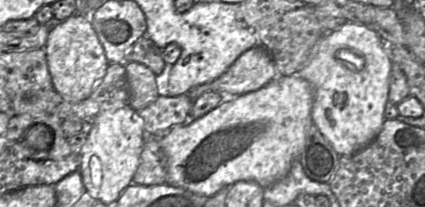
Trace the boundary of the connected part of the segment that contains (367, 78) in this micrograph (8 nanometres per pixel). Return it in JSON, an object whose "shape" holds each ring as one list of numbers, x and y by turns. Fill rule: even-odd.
{"shape":[[346,22,341,27,325,33,312,51,312,59,297,74,308,81,313,88,313,104,311,119,323,136,330,142,340,156,351,156,366,147,382,129,385,106,389,100,389,82,392,68,392,58,387,44,371,27,364,24],[348,49,364,57,365,66,360,71,349,69,336,58,339,50]]}

